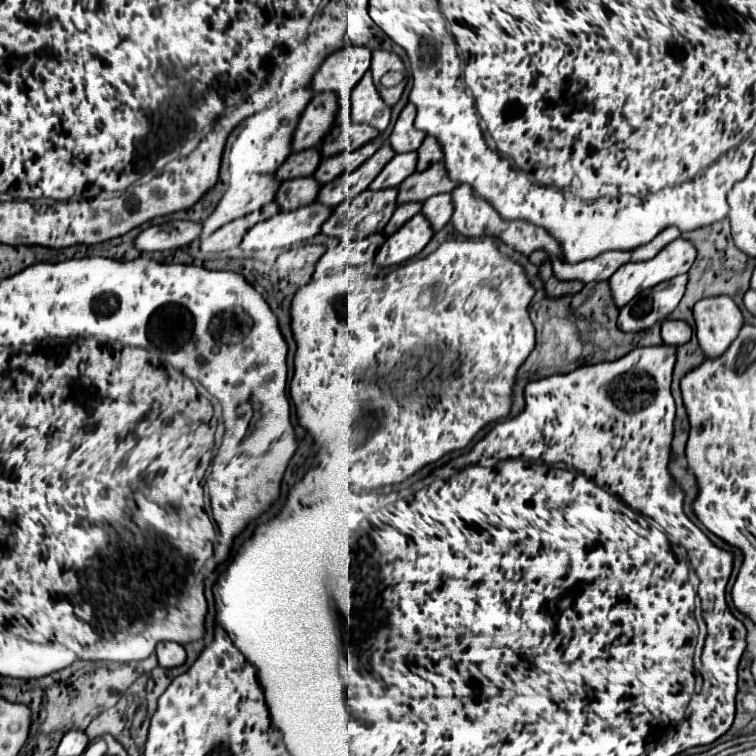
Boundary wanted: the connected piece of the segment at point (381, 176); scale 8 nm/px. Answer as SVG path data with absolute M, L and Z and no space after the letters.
M400 153L394 155L392 161L378 173L378 177L370 183L372 191L378 189L390 189L390 187L398 187L408 175L412 175L416 167L416 153Z

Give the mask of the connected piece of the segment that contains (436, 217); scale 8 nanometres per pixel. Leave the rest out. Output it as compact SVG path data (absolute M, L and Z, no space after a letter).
M440 193L424 201L422 215L434 231L440 231L450 221L450 193Z

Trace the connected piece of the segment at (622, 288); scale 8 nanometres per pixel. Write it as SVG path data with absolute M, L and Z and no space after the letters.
M676 239L672 241L668 247L662 249L662 253L658 253L654 259L650 261L642 261L642 263L626 263L622 265L612 277L610 277L610 291L612 291L612 299L614 299L614 305L616 307L624 307L634 295L638 295L640 291L644 289L650 289L650 287L656 287L658 283L662 281L670 281L672 277L676 275L682 275L682 273L688 273L688 269L692 267L696 259L696 251L694 251L694 245L690 245L690 241L684 241L684 239Z

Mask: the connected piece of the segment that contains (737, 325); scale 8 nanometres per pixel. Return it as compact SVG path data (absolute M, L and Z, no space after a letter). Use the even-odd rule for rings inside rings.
M730 297L700 299L692 313L704 359L720 357L742 329L742 313Z

